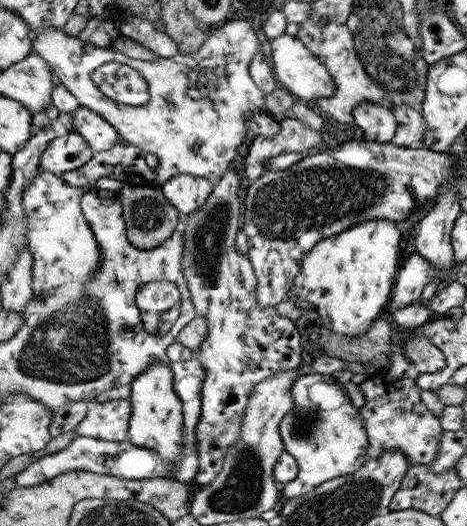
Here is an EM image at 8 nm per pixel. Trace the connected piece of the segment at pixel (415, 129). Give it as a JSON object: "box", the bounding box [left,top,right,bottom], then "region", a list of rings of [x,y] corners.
{"box":[391,104,425,148],"region":[[[402,104],[395,105],[393,111],[398,120],[398,129],[391,142],[404,148],[417,147],[423,141],[425,131],[425,120],[419,108]]]}

